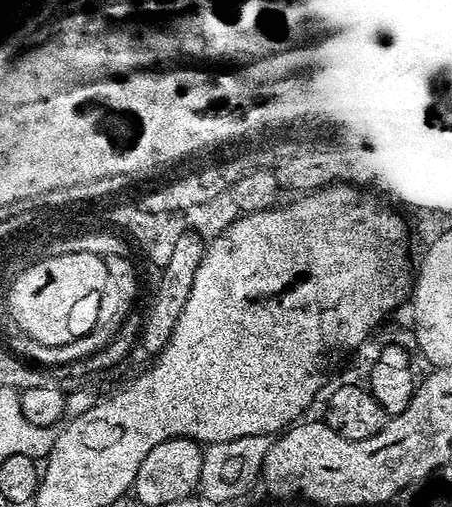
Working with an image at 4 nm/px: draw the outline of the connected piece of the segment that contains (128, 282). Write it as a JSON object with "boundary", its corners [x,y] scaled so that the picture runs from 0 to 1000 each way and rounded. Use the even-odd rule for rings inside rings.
{"boundary":[[[285,505],[232,509],[239,550],[230,550],[230,574],[221,582],[221,621],[212,621],[212,637],[204,653],[195,653],[195,661],[139,680],[100,680],[86,673],[49,669],[40,688],[35,686],[38,702],[84,724],[126,724],[175,712],[221,692],[221,684],[237,680],[257,661],[257,653],[265,653],[279,627],[299,615],[296,592],[305,586],[305,538],[288,513]]]}

